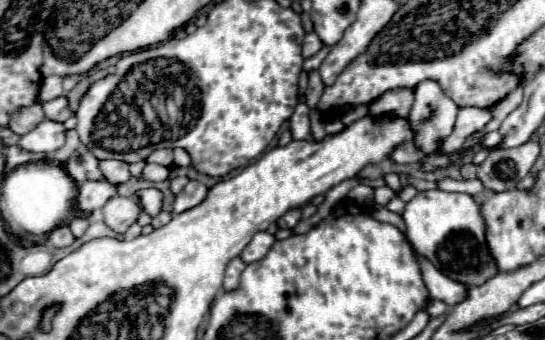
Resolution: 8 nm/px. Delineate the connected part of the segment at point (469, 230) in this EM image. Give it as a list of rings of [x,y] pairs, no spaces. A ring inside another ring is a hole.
[[[441,189],[419,191],[403,211],[407,227],[407,239],[417,255],[429,259],[441,273],[463,283],[485,283],[491,275],[497,275],[495,261],[491,259],[485,243],[483,217],[479,215],[479,203],[465,193],[447,193]]]

